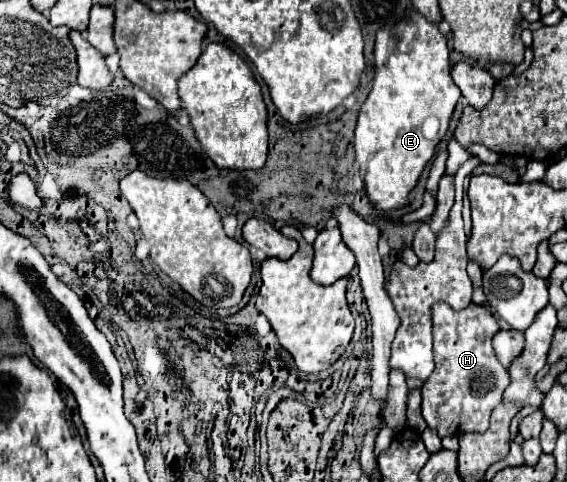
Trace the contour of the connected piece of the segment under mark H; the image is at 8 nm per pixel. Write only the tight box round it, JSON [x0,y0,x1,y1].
[421,303,511,437]

